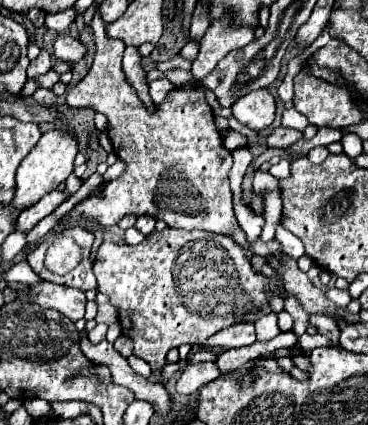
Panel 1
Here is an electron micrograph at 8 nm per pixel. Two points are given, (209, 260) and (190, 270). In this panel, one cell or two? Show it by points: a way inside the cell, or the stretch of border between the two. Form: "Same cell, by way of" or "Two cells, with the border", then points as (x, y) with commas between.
Same cell, by way of (199, 264)

